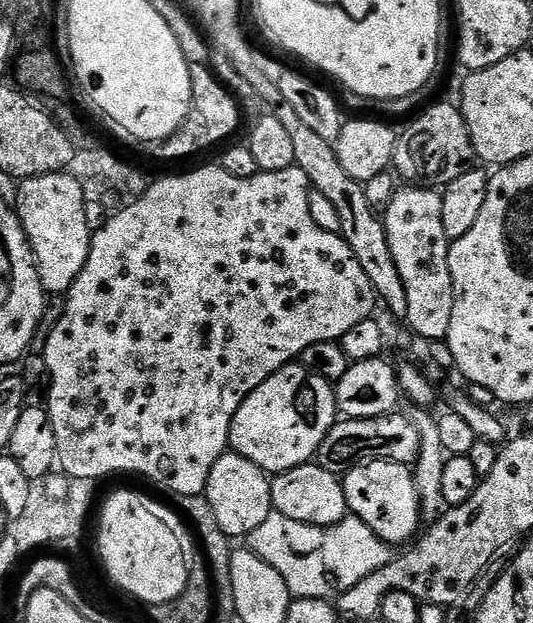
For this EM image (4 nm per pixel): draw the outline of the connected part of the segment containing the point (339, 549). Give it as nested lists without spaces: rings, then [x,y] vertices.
[[[272,511],[270,518],[265,522],[261,522],[261,526],[257,526],[257,530],[251,532],[249,547],[251,551],[256,552],[265,562],[269,562],[269,566],[273,566],[273,570],[277,570],[277,574],[281,574],[281,578],[285,578],[285,586],[291,592],[292,597],[300,596],[301,598],[325,598],[326,600],[330,600],[338,597],[339,593],[349,590],[349,586],[357,586],[357,582],[361,582],[361,578],[373,574],[373,570],[381,570],[386,564],[390,564],[393,559],[392,545],[387,544],[381,538],[377,538],[373,534],[373,530],[369,530],[369,526],[365,526],[365,522],[361,522],[357,517],[350,514],[341,522],[337,522],[328,528],[322,528],[321,526],[302,524],[296,520],[290,520],[289,518],[285,518],[285,514]]]

